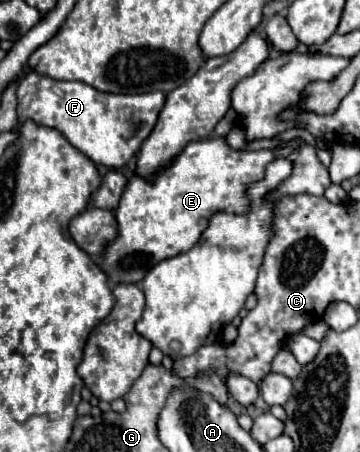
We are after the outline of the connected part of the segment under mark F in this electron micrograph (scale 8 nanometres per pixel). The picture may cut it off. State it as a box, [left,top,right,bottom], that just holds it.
[17,71,165,169]

